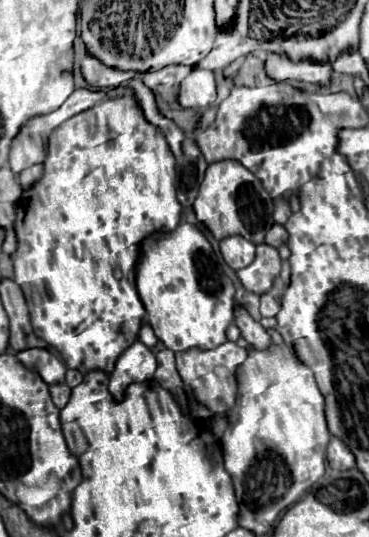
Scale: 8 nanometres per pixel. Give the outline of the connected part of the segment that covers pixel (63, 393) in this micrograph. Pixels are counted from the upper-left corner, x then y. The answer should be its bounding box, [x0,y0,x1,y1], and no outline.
[50,384,70,410]

